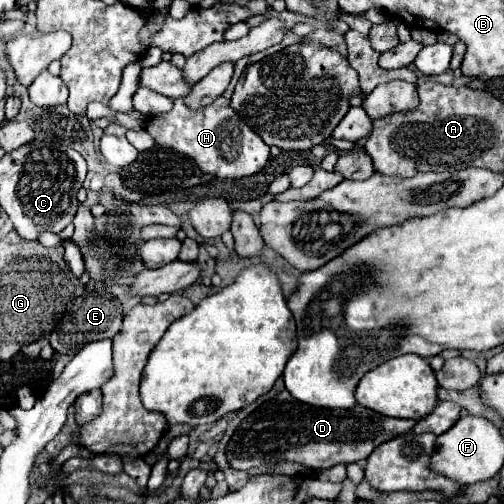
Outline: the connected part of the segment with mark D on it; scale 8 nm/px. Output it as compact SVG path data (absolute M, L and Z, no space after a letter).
M287 390L279 392L273 400L263 402L255 412L251 412L235 430L227 444L227 462L233 470L249 470L259 468L273 462L297 462L313 470L333 468L337 464L353 464L359 460L365 460L373 448L379 444L391 440L393 436L405 434L415 426L415 420L401 420L401 418L387 418L383 414L377 414L361 404L355 404L355 408L315 408L309 404L303 404L295 400Z

